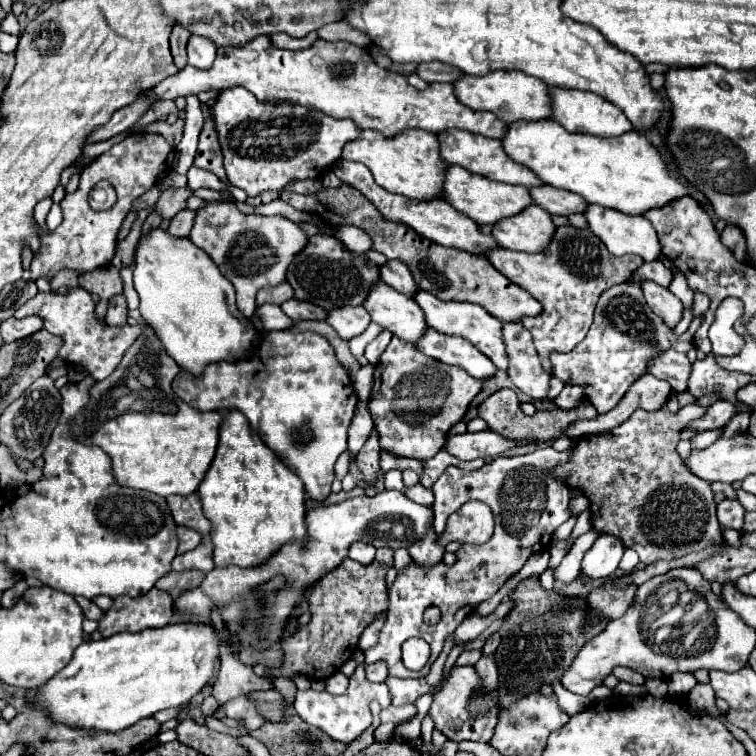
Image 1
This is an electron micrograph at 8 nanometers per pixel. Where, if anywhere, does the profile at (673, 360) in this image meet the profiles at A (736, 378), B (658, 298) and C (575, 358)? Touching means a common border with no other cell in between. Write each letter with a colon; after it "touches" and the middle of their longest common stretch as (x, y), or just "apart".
A: touches (688, 377)
B: apart
C: touches (660, 353)

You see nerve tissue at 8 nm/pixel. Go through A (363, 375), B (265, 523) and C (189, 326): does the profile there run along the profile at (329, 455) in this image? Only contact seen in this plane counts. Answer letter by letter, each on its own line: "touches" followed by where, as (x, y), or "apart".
A: touches (354, 389)
B: touches (270, 449)
C: touches (225, 361)

